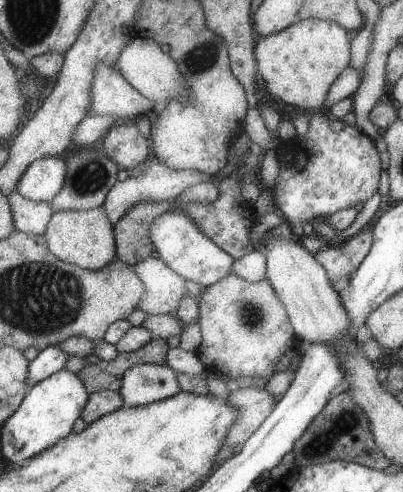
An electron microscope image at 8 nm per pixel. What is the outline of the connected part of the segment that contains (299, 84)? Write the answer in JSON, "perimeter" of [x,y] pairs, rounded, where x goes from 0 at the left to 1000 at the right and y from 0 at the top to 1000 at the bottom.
{"perimeter":[[[762,37],[692,67],[648,77],[635,96],[645,152],[677,197],[749,224],[779,228],[806,213],[834,161],[868,128],[868,79],[834,43]]]}

